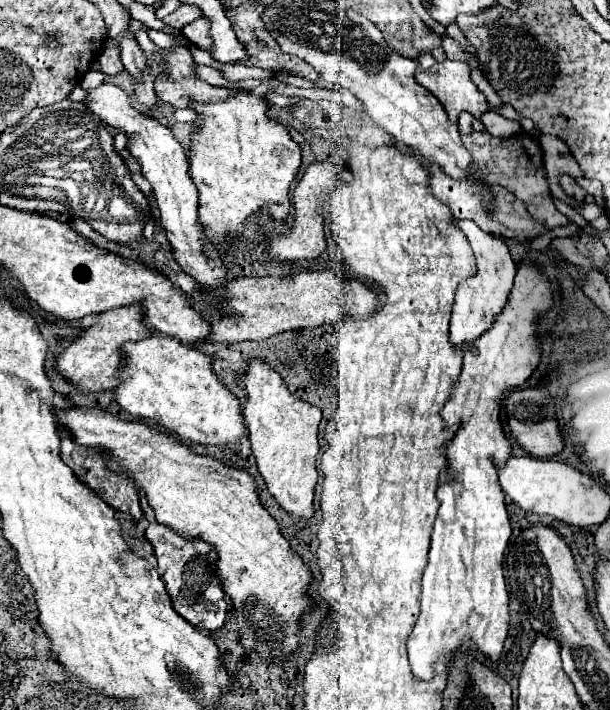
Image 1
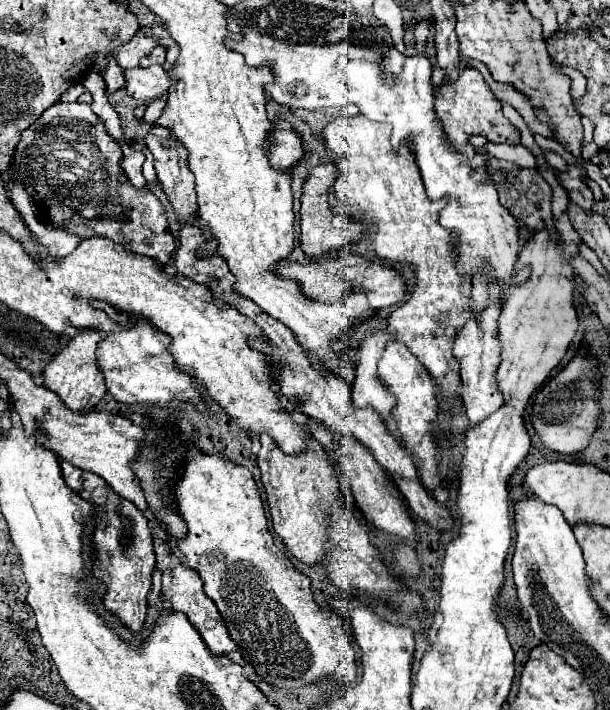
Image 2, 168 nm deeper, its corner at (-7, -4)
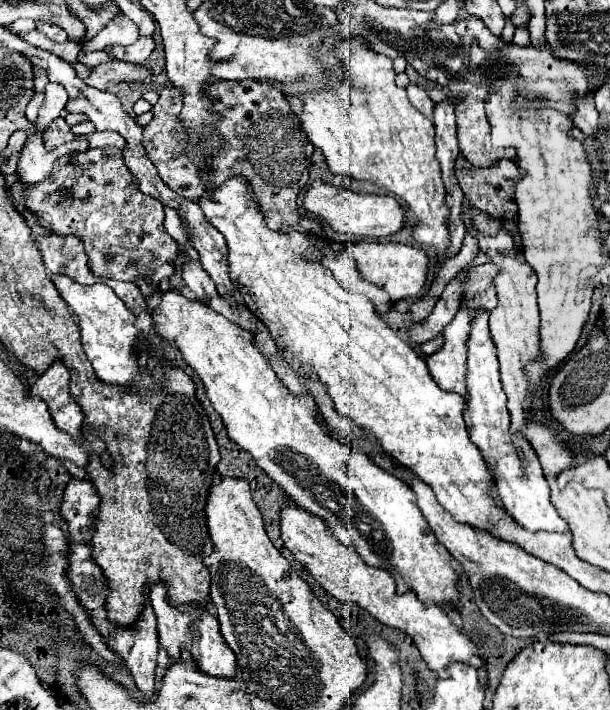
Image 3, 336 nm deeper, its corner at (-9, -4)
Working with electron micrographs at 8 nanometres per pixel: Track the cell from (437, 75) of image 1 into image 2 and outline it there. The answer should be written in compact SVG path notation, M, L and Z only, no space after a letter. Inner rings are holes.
M465 67L455 81L445 81L439 85L435 111L443 123L445 133L449 139L453 139L453 143L457 143L457 147L465 147L471 135L483 135L489 141L507 141L511 145L519 141L519 131L503 117L501 103L495 99L493 91L487 87L477 69Z

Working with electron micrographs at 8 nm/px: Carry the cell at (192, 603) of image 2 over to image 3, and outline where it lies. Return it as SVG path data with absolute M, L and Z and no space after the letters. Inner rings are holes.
M155 583L149 599L153 605L153 611L157 615L157 631L159 631L159 647L167 651L169 659L173 663L177 663L181 659L181 651L189 651L189 655L193 657L193 661L197 663L197 669L203 671L205 675L211 677L235 677L235 669L237 669L237 659L233 655L233 651L227 647L221 631L219 631L219 623L217 619L207 611L201 609L197 605L183 605L183 607L173 607L167 601L167 589L163 589L161 583Z

